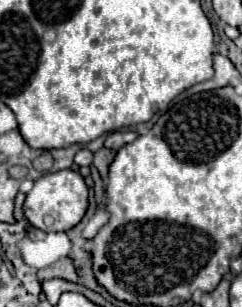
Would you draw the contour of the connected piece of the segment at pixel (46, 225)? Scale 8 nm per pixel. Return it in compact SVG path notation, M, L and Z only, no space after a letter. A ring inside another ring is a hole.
M76 170L48 172L34 180L34 188L24 200L24 218L38 230L44 232L66 232L80 222L88 208L88 186Z

